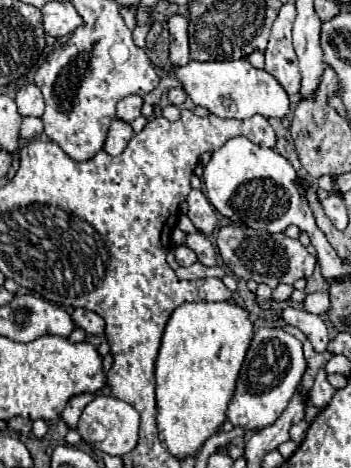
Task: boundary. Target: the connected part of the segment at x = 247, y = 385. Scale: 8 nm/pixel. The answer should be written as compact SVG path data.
M259 327L239 371L235 395L227 407L227 419L235 427L251 431L275 423L293 397L305 369L307 363L303 357L303 347L297 337L283 331L281 327Z

